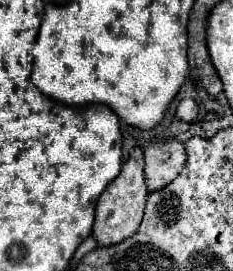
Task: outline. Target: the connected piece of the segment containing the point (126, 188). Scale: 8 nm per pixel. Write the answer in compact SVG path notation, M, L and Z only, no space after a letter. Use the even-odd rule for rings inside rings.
M133 147L129 153L129 159L123 163L121 173L109 183L109 187L101 193L97 207L95 207L95 225L93 225L93 237L99 245L113 245L129 235L133 235L143 219L145 199L147 199L147 185L143 177L143 151L141 147Z

